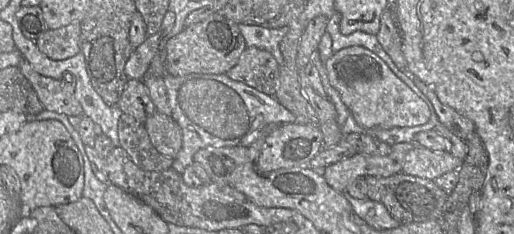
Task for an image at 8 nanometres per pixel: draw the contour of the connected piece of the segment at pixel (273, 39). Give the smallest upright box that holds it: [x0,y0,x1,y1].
[238,24,288,65]

